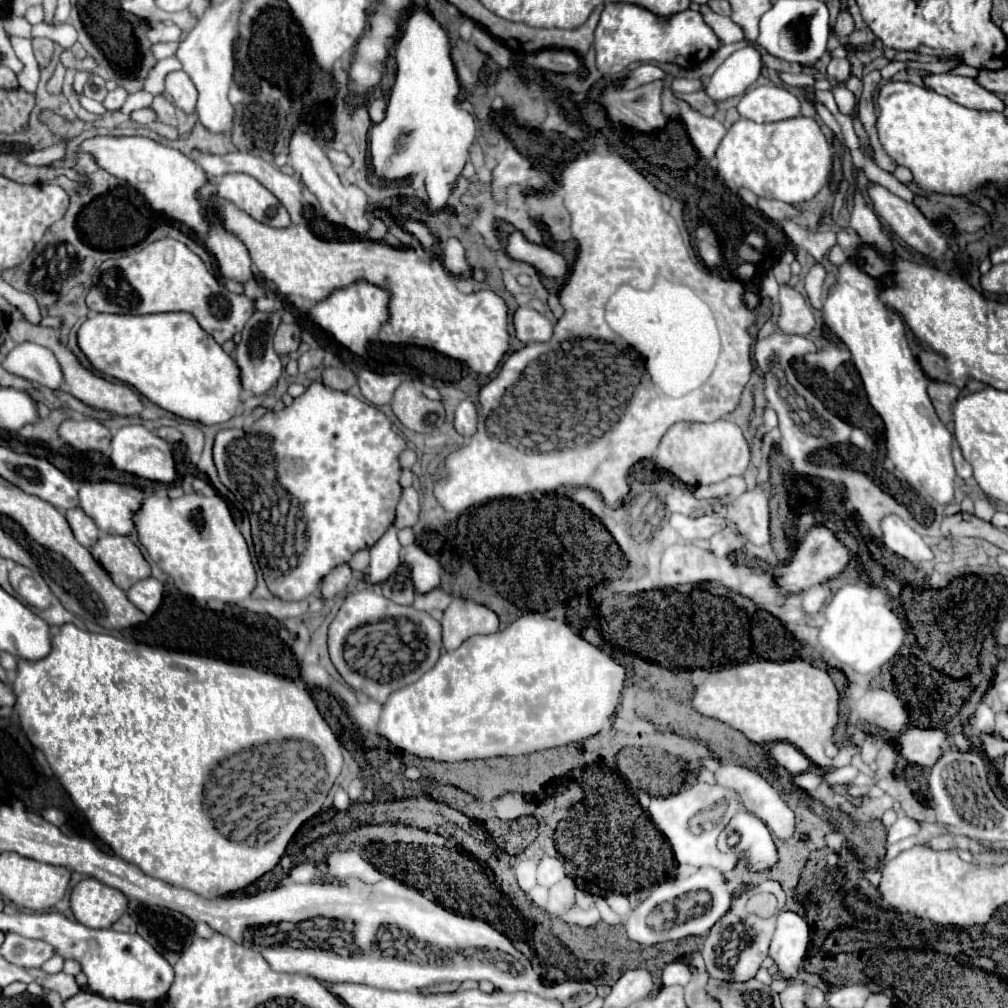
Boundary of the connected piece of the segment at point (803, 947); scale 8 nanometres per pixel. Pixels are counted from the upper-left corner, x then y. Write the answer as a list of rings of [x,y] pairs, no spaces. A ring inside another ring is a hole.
[[[779,912],[777,928],[769,946],[769,956],[779,966],[779,974],[785,980],[799,976],[801,962],[809,944],[809,924],[795,912]]]

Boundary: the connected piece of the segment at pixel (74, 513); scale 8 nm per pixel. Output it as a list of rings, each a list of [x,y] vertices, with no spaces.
[[[81,508],[67,510],[67,512],[65,512],[65,518],[67,518],[67,522],[69,522],[71,530],[73,530],[75,540],[77,540],[81,546],[91,548],[91,546],[99,540],[101,532],[97,530],[95,522],[83,514],[83,510],[81,510]]]

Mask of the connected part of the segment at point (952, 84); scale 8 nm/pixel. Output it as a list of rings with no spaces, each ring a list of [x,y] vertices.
[[[927,74],[923,76],[923,84],[935,90],[937,94],[947,96],[949,100],[967,108],[997,112],[1003,112],[1005,108],[1005,104],[993,92],[979,86],[975,78],[965,78],[957,74]]]

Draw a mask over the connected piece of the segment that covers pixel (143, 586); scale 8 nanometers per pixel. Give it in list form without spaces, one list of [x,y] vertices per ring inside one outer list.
[[[145,578],[127,590],[127,598],[145,614],[151,616],[163,598],[163,584],[155,578]]]

